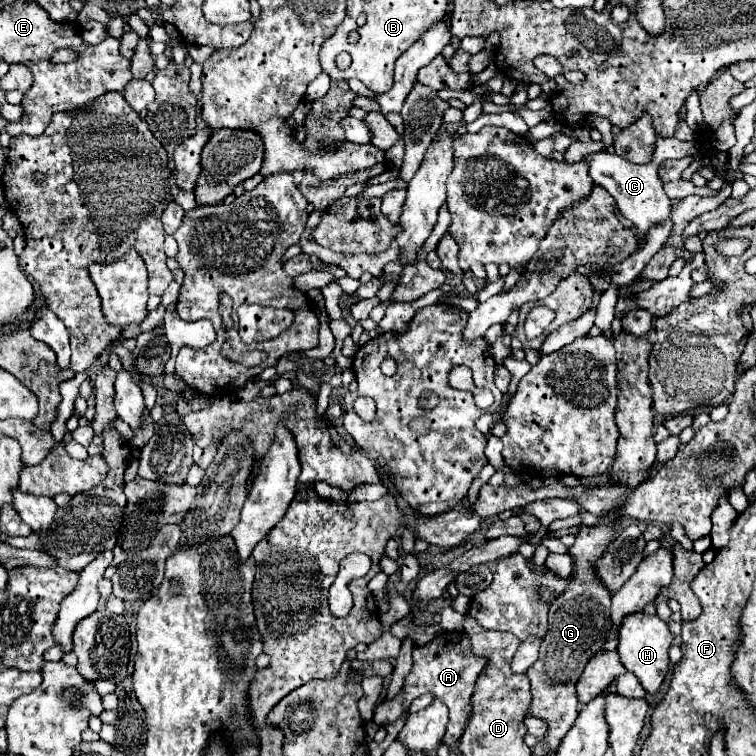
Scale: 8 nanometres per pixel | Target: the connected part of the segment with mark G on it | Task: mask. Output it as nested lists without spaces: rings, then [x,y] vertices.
[[[615,516],[599,518],[599,524],[595,528],[581,526],[575,544],[569,548],[569,554],[573,556],[573,580],[551,606],[549,632],[541,642],[537,662],[527,670],[533,694],[529,716],[539,716],[547,720],[549,732],[545,736],[545,742],[551,750],[557,750],[559,742],[569,732],[579,714],[575,682],[579,680],[589,658],[593,658],[603,648],[613,630],[613,620],[609,612],[611,594],[603,584],[599,584],[601,580],[597,580],[595,572],[591,570],[591,564],[595,564],[595,560],[613,542],[613,518]]]

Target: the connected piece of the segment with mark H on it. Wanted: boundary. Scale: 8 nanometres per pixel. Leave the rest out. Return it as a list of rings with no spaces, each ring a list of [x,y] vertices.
[[[633,612],[631,616],[625,616],[623,622],[617,628],[619,636],[619,658],[623,666],[633,672],[643,688],[651,694],[655,694],[669,670],[669,646],[673,642],[673,634],[669,632],[669,626],[659,618],[659,616],[649,616],[645,612]]]

